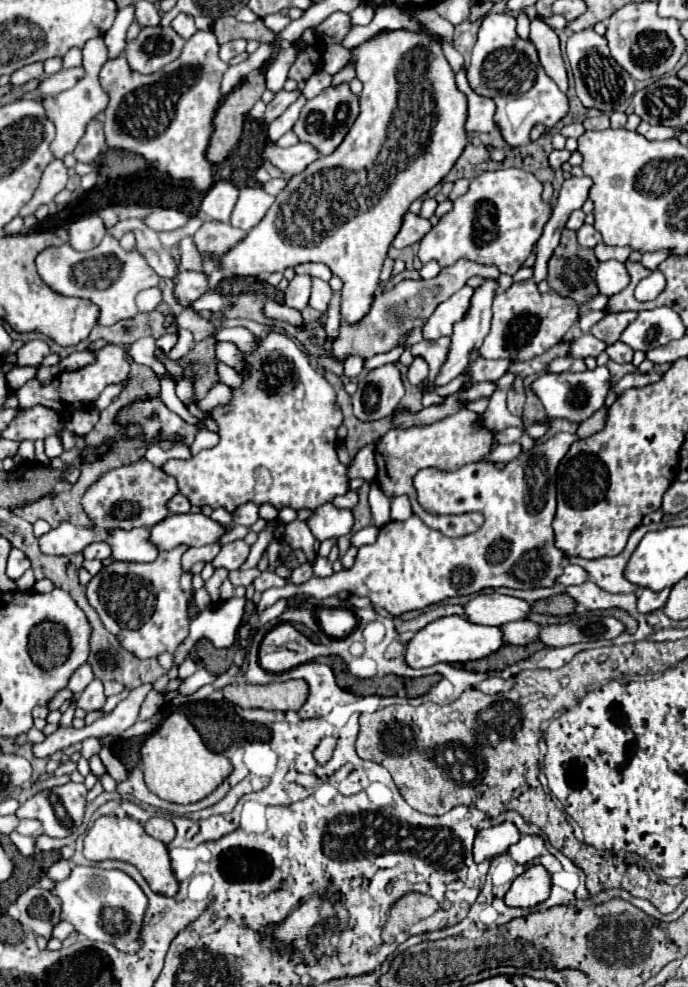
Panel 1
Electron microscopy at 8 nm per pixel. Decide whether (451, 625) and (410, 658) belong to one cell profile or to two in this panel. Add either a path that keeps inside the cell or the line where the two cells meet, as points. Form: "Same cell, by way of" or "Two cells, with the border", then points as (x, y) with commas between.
Same cell, by way of (441, 642)

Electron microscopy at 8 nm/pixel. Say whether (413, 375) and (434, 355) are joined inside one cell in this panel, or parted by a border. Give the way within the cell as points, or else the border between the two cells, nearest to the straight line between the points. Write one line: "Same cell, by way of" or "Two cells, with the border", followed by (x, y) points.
Two cells, with the border (415, 357), (424, 358), (424, 360), (428, 363), (430, 371), (428, 379)

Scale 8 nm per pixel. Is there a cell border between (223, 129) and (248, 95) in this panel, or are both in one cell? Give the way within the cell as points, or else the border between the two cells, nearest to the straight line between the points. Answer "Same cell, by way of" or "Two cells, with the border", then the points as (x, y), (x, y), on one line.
Same cell, by way of (235, 112)

